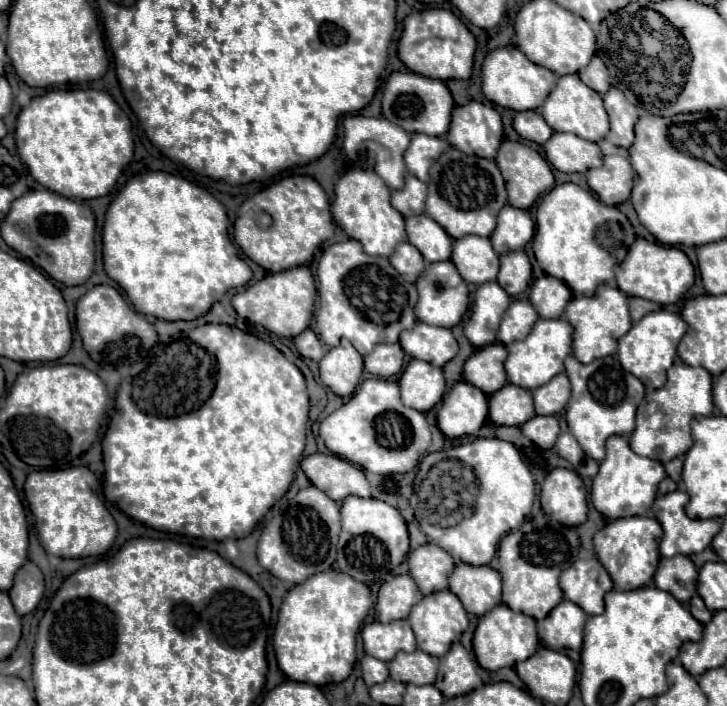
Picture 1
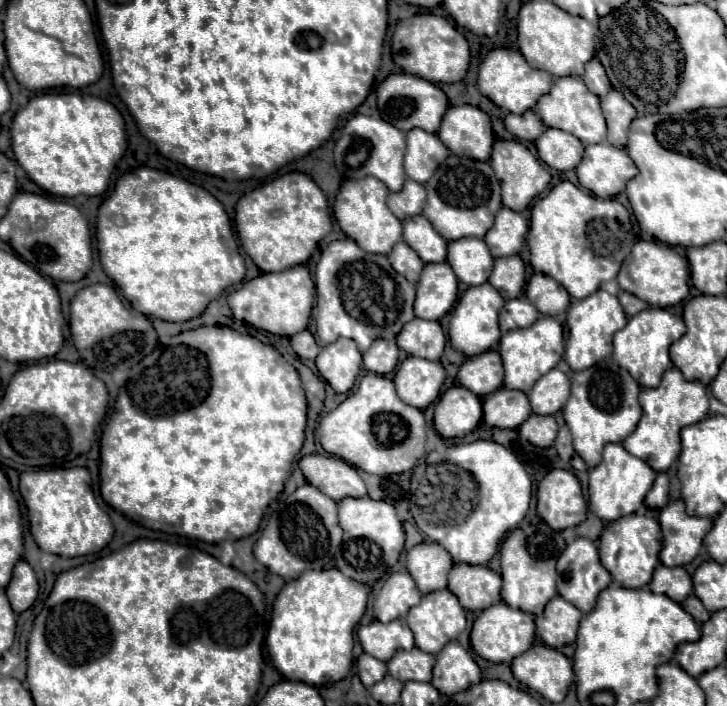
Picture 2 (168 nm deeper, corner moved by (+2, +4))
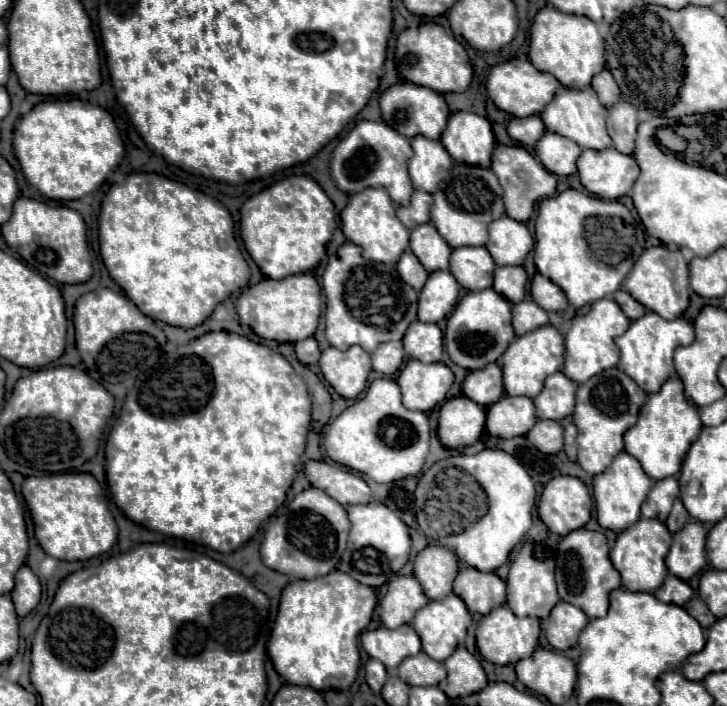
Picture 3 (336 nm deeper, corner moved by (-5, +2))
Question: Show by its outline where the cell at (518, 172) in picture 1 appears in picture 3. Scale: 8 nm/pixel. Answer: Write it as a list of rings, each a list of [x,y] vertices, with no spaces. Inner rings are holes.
[[[496,146],[490,168],[498,176],[498,182],[500,182],[502,190],[504,190],[506,214],[510,214],[510,218],[518,218],[518,222],[526,222],[532,216],[536,200],[552,196],[556,192],[556,176],[550,174],[542,166],[542,162],[538,162],[522,146]]]

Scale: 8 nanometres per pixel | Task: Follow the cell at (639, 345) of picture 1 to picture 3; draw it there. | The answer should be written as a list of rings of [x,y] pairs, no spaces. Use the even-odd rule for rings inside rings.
[[[646,312],[642,318],[630,322],[630,328],[616,338],[616,344],[620,348],[618,366],[622,366],[622,370],[626,370],[626,374],[630,374],[630,378],[634,378],[638,386],[642,386],[642,390],[658,392],[660,386],[666,382],[666,378],[670,378],[674,372],[672,362],[674,350],[680,346],[688,346],[692,340],[694,340],[694,326],[688,320],[684,318],[664,320],[656,312]]]

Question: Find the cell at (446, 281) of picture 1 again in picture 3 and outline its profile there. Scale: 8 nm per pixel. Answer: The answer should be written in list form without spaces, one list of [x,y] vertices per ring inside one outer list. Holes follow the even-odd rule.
[[[446,270],[432,272],[418,298],[418,320],[420,322],[444,320],[456,306],[458,294],[460,286],[450,272]]]

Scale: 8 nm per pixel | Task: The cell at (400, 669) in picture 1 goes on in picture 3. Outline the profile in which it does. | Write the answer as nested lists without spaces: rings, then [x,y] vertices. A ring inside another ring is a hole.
[[[424,652],[412,658],[404,658],[404,662],[398,666],[398,672],[400,678],[410,686],[436,686],[446,678],[444,664],[432,660]]]

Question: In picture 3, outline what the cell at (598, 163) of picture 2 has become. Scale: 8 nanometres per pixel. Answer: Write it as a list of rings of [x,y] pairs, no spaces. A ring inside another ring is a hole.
[[[614,148],[584,150],[578,158],[578,178],[598,198],[616,200],[630,194],[638,176],[636,160]]]

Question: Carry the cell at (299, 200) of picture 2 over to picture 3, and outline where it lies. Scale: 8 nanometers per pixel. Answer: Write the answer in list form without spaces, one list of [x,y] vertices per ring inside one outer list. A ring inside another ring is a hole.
[[[290,176],[282,182],[258,192],[256,196],[248,198],[240,210],[240,236],[244,240],[244,246],[252,260],[260,266],[266,278],[286,278],[290,274],[300,272],[312,272],[316,264],[326,254],[326,244],[332,238],[332,232],[336,228],[336,212],[334,204],[326,196],[326,192],[320,188],[320,184],[310,176]]]

